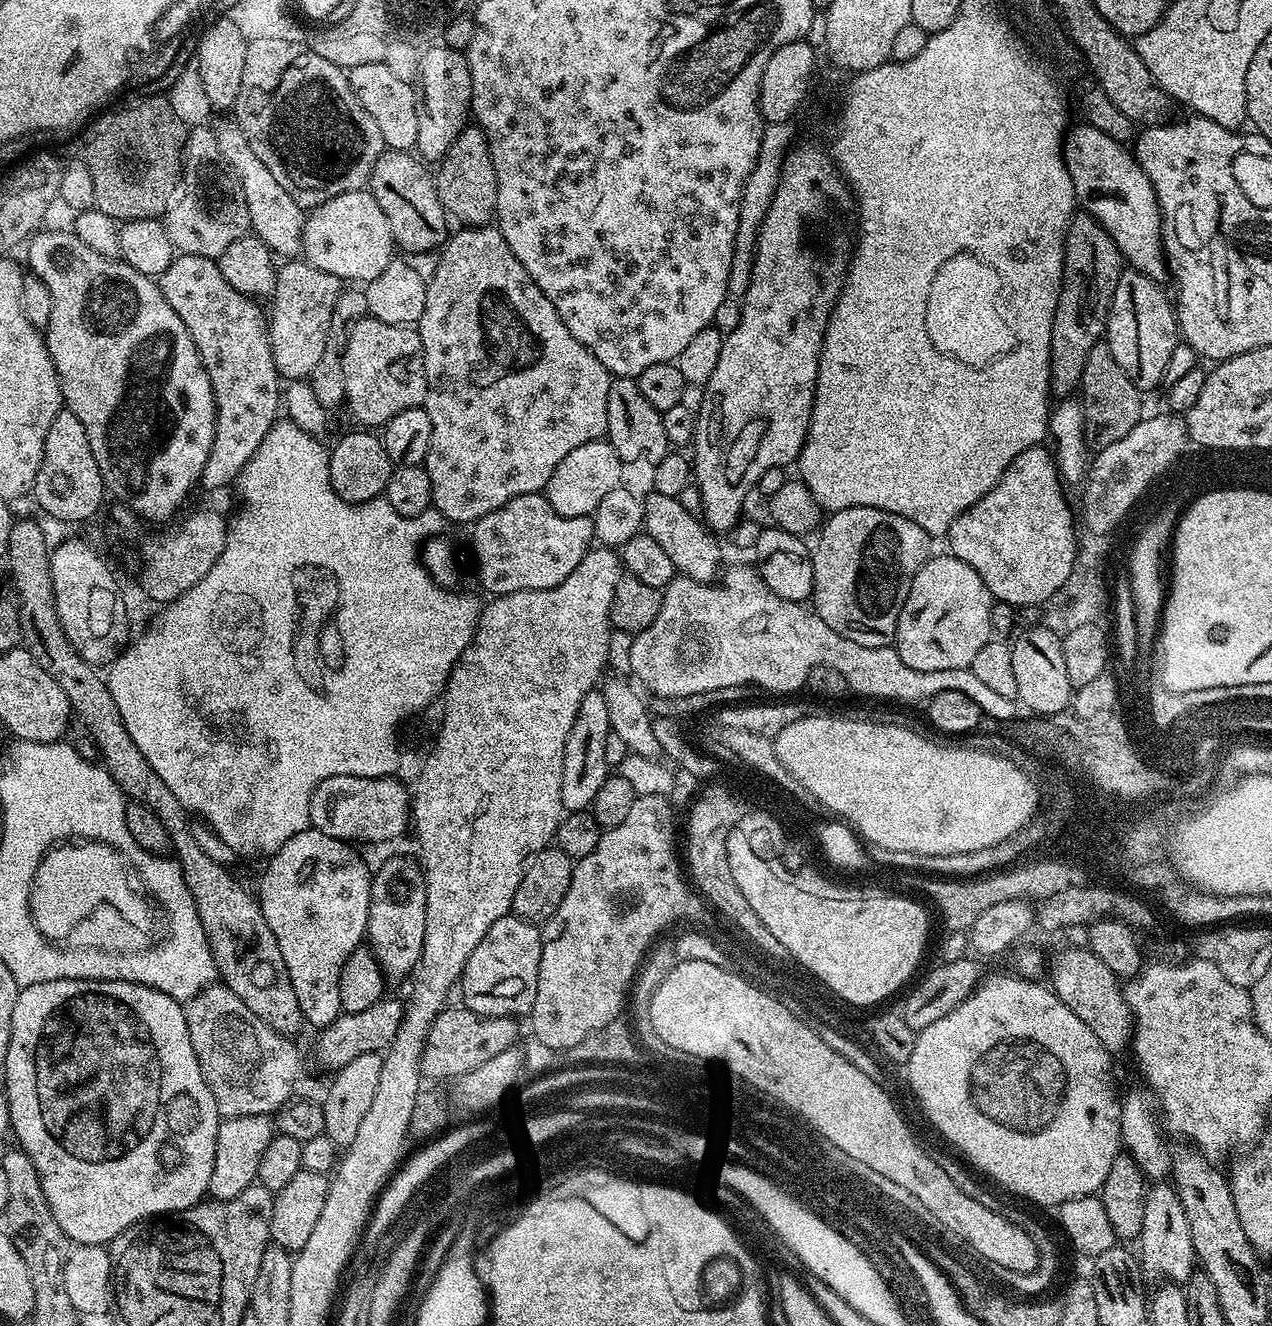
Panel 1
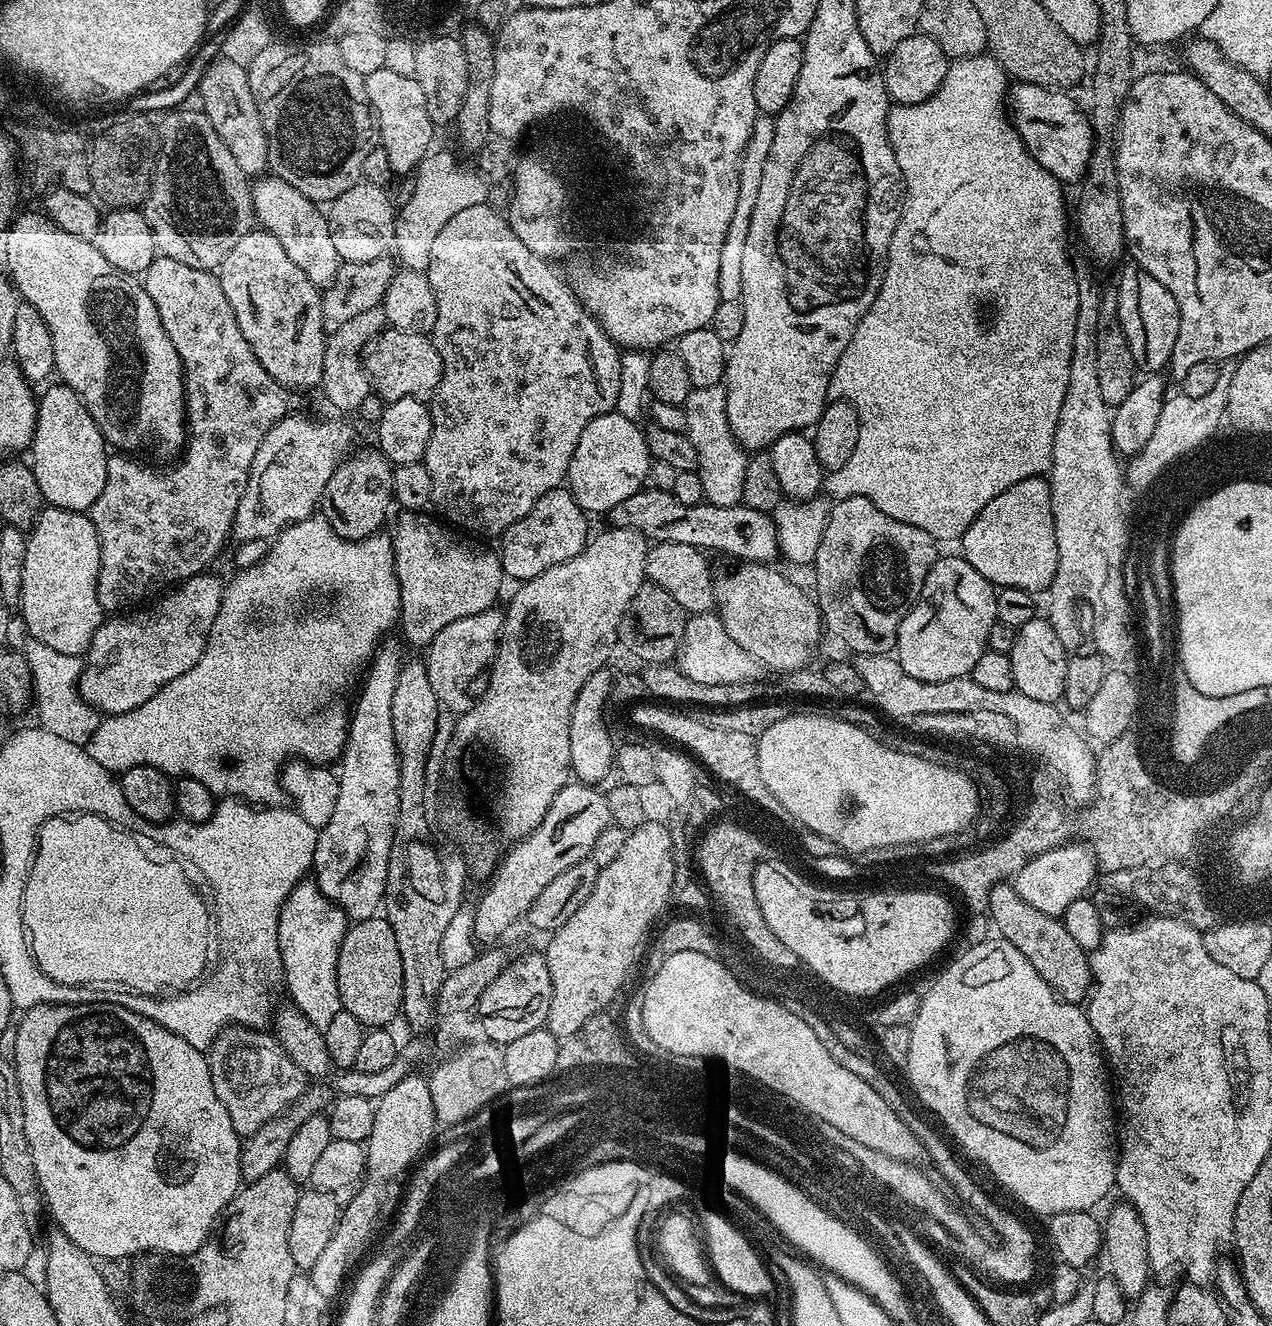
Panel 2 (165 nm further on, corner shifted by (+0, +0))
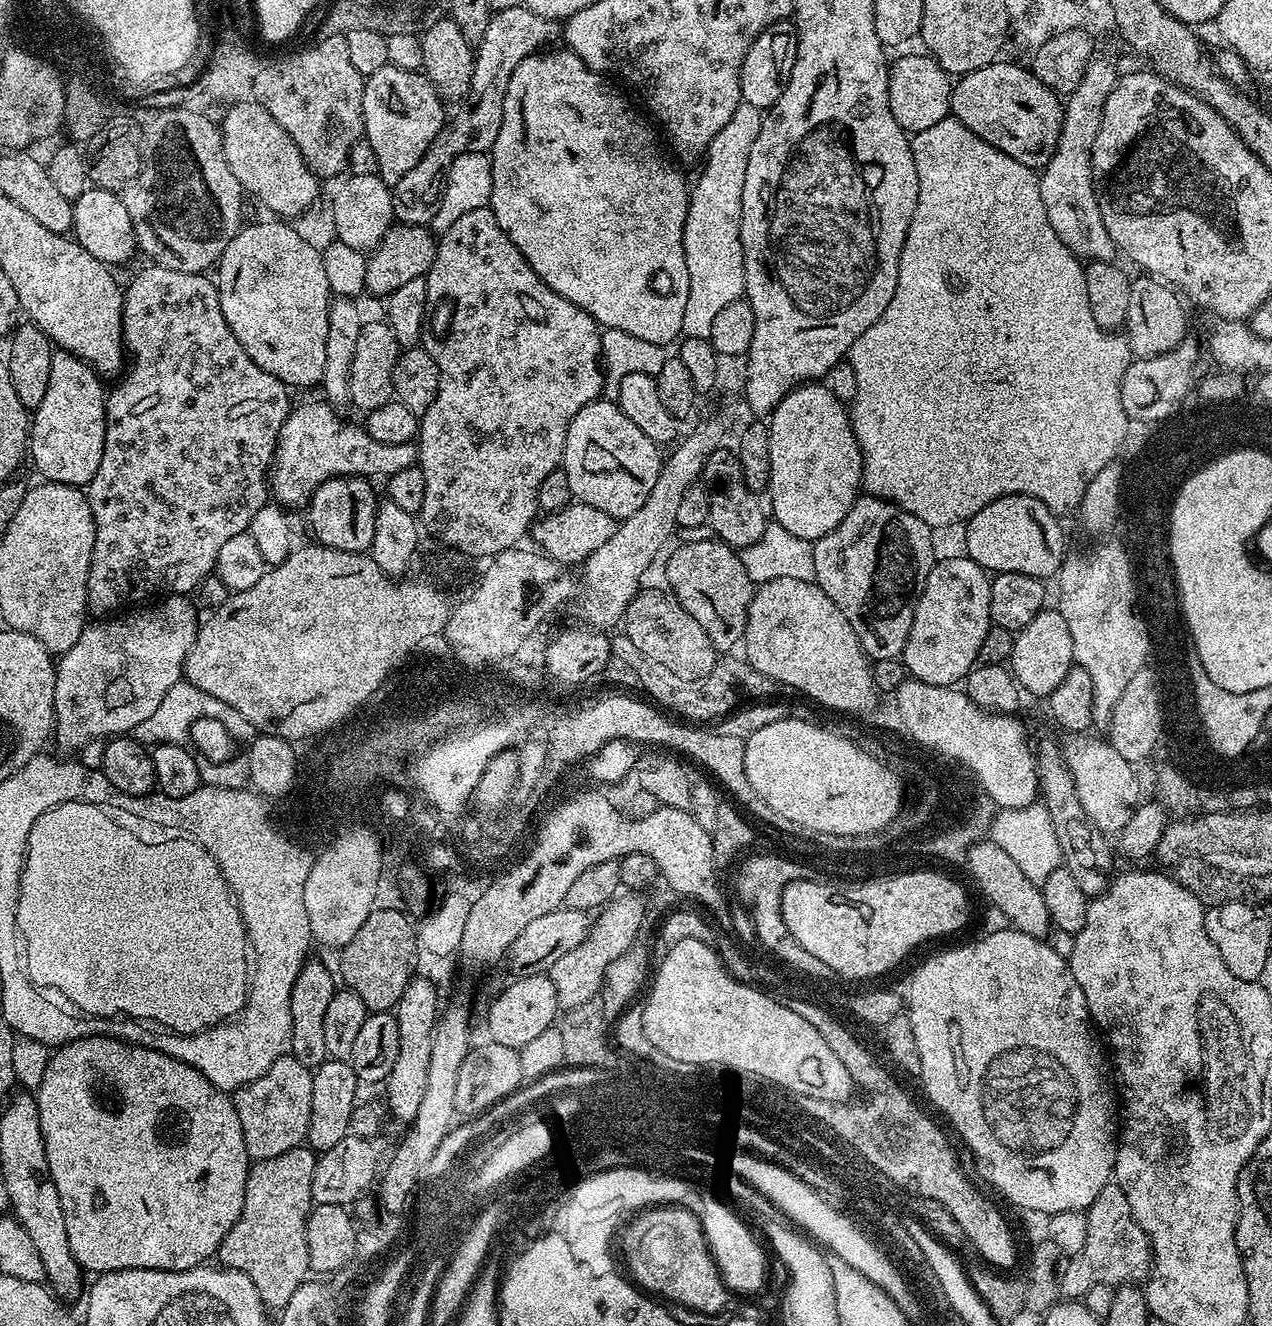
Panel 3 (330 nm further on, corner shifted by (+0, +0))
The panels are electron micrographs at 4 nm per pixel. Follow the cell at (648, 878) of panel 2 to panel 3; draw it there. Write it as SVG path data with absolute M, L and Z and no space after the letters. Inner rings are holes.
M620 894L609 900L597 915L601 916L597 920L595 917L586 939L578 946L574 946L570 954L562 954L562 958L554 962L550 975L554 982L554 994L558 994L561 1009L577 1008L600 995L600 989L606 981L604 976L607 967L641 939L640 927L643 924L645 927L646 924L646 904L636 896L639 895Z

